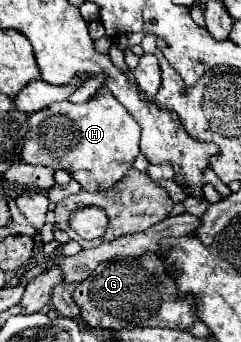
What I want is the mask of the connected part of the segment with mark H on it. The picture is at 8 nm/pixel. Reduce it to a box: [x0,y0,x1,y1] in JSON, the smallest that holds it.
[21,87,141,191]

